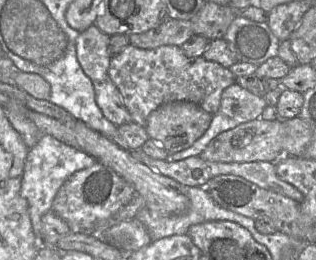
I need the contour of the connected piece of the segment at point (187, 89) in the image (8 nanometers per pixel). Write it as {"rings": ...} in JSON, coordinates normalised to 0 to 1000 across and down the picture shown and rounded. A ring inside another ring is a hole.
{"rings":[[[405,169],[348,231],[345,296],[383,362],[418,469],[462,485],[472,442],[506,408],[551,388],[595,388],[630,404],[652,431],[693,431],[703,354],[747,319],[725,262],[652,231],[642,215],[592,219],[563,177],[506,177],[443,188]]]}

